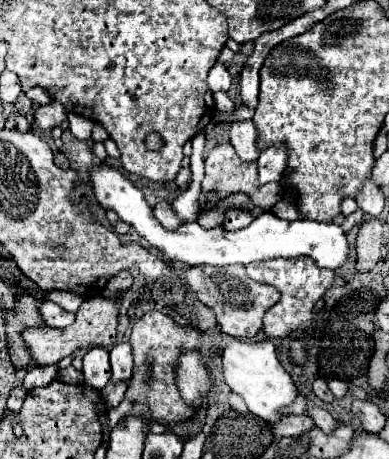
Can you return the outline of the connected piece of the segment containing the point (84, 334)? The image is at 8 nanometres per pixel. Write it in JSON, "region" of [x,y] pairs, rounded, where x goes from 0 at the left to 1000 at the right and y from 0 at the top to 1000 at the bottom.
{"region":[[[226,647],[201,682],[195,699],[180,712],[72,712],[57,721],[57,739],[72,752],[72,765],[82,773],[87,795],[139,795],[154,782],[185,773],[206,756],[288,756],[298,747],[298,695],[303,695],[303,651],[272,651],[272,647]]]}

